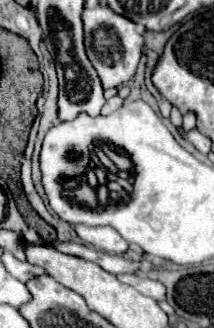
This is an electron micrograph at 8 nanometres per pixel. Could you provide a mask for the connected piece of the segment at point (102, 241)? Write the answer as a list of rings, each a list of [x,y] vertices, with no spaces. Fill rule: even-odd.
[[[76,225],[76,233],[82,241],[94,245],[100,251],[106,253],[126,253],[128,243],[116,233],[112,227],[86,227],[86,225]]]

